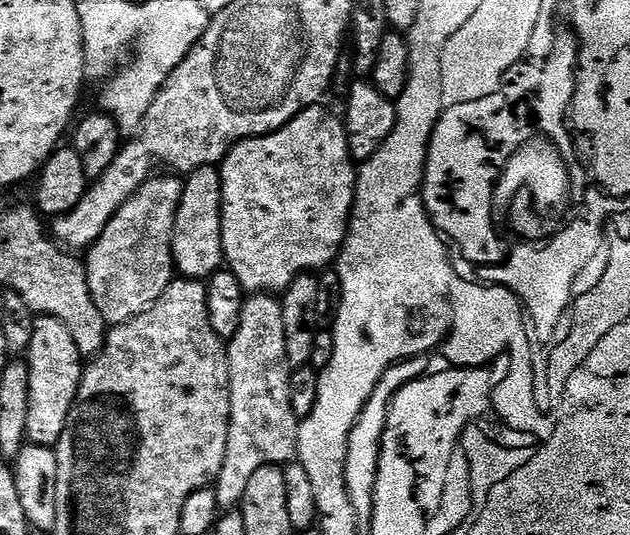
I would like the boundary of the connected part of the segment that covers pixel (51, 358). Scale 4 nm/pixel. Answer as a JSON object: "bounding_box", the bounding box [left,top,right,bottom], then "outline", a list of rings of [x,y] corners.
{"bounding_box":[27,317,83,449],"outline":[[[41,317],[38,318],[35,333],[31,337],[27,362],[31,373],[31,405],[27,413],[27,439],[30,444],[53,449],[61,440],[61,434],[64,433],[66,425],[69,424],[69,417],[73,414],[73,404],[77,402],[77,390],[83,374],[83,356],[79,353],[75,340],[71,338],[67,325],[63,325],[58,319]]]}

